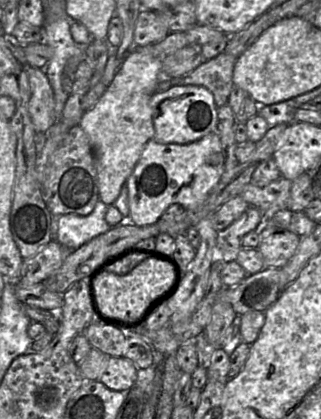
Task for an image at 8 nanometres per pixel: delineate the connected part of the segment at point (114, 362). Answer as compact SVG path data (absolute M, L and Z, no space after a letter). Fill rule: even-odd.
M110 356L100 382L113 391L127 392L136 384L138 368L124 356Z

